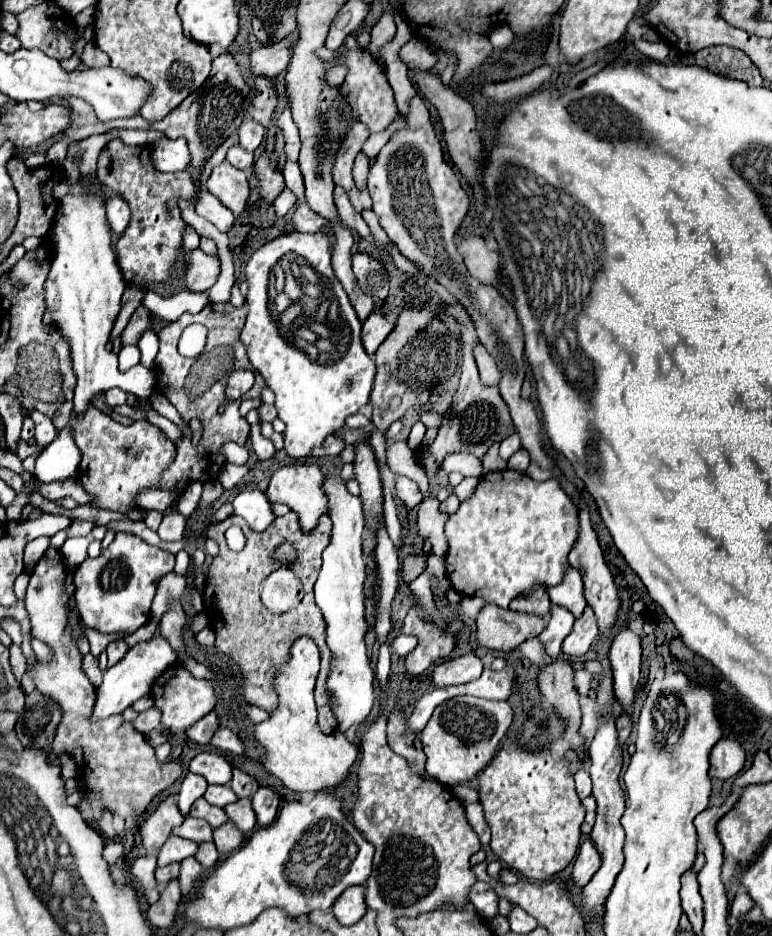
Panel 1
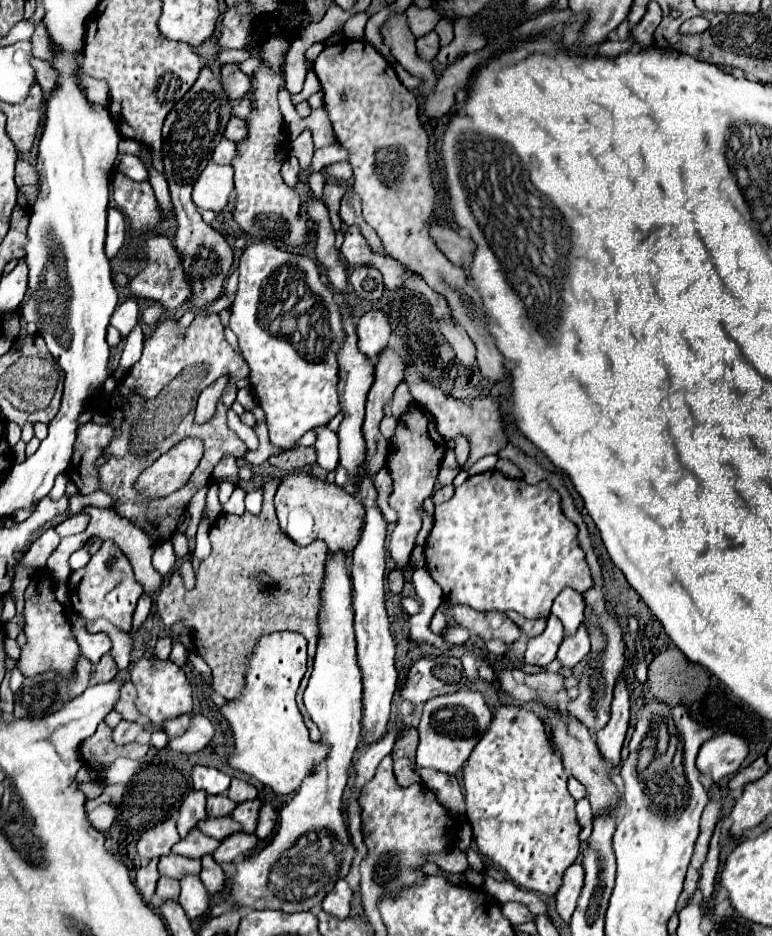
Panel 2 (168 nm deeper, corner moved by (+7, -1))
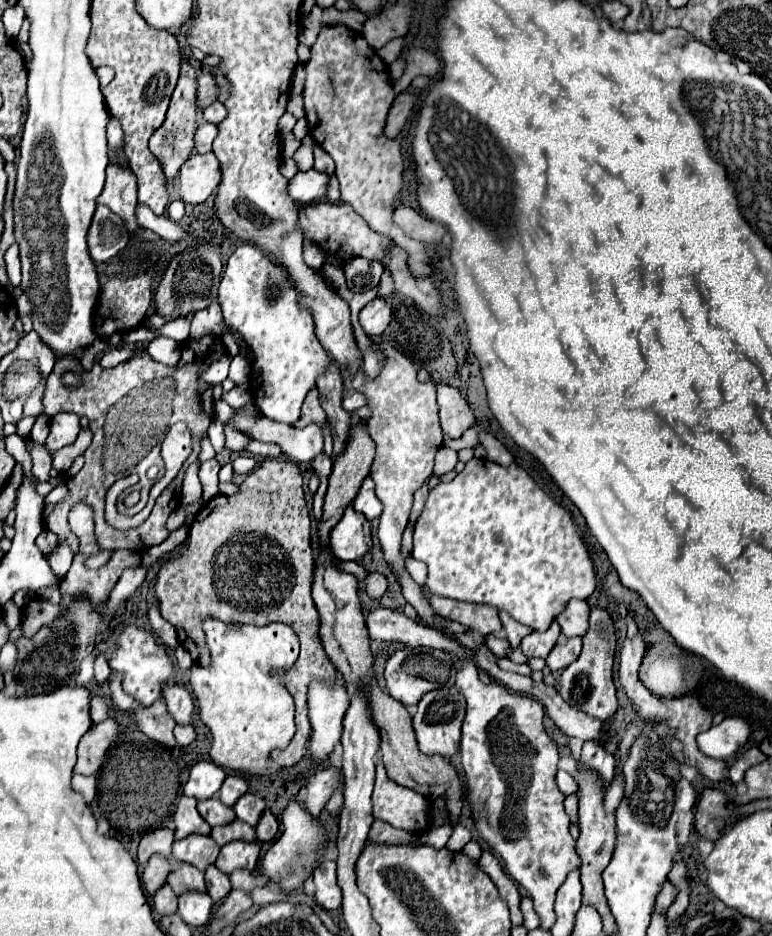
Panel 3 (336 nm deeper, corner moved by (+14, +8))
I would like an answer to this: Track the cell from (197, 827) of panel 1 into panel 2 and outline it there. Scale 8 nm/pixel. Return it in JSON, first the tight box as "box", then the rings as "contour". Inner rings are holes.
{"box":[172,830,220,858],"contour":[[[192,830],[184,840],[180,840],[172,852],[174,854],[180,854],[180,856],[186,856],[186,858],[202,858],[206,854],[212,854],[216,850],[216,846],[220,846],[218,840],[214,838],[208,838],[206,834],[202,834],[200,830]]]}

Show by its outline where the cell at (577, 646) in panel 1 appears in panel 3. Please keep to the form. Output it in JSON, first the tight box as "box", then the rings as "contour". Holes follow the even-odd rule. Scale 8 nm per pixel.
{"box":[545,637,581,673],"contour":[[[569,637],[555,643],[555,647],[551,649],[545,661],[547,661],[547,667],[555,673],[565,669],[569,663],[573,663],[579,657],[579,653],[581,653],[581,637]]]}

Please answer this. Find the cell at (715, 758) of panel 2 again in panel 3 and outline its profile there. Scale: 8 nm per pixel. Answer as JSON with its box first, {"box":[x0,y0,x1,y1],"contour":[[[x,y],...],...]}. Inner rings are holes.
{"box":[697,717,749,761],"contour":[[[727,717],[709,731],[697,735],[697,745],[701,753],[711,759],[727,761],[731,759],[749,739],[749,725],[739,717]]]}

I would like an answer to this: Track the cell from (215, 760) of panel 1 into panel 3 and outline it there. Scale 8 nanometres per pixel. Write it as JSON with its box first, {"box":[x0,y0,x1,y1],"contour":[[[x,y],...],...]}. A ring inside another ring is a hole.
{"box":[183,761,227,801],"contour":[[[199,761],[191,767],[191,775],[189,775],[189,781],[185,783],[183,791],[185,791],[185,795],[195,797],[197,801],[209,799],[209,797],[217,795],[225,777],[227,777],[227,773],[221,767],[207,763],[207,761]]]}

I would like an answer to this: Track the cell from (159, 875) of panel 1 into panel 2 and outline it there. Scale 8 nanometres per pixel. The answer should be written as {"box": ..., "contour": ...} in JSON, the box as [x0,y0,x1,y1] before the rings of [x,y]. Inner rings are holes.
{"box":[156,876,180,902],"contour":[[[162,876],[158,880],[158,888],[156,888],[156,894],[162,898],[162,902],[168,902],[168,900],[178,900],[180,896],[180,884],[172,878],[166,878]]]}

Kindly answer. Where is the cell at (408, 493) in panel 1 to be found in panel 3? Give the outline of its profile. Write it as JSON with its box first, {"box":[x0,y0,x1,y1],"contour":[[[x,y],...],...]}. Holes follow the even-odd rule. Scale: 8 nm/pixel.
{"box":[353,477,383,519],"contour":[[[365,477],[363,485],[361,485],[359,493],[357,493],[357,497],[353,499],[353,507],[357,511],[361,511],[367,519],[375,519],[375,517],[379,517],[383,513],[383,505],[381,505],[381,501],[375,495],[373,479],[371,477]]]}

